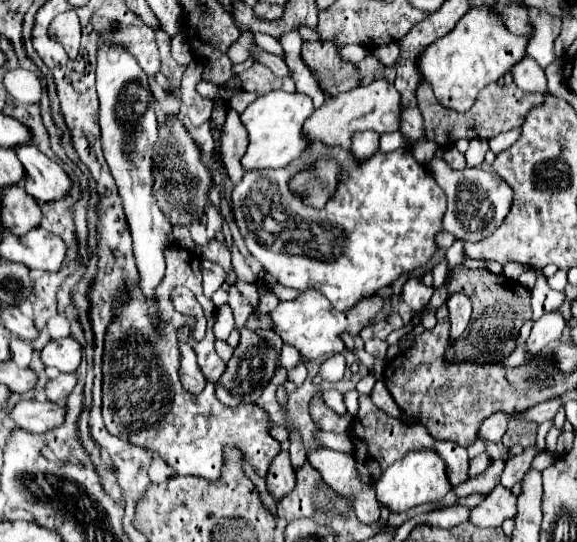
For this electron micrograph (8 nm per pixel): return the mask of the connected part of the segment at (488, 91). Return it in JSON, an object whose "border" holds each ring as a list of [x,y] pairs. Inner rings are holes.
{"border":[[[419,83],[417,99],[419,99],[419,109],[423,113],[423,119],[425,119],[427,139],[435,141],[441,147],[447,147],[447,145],[455,143],[457,139],[491,139],[503,131],[521,127],[527,111],[535,103],[541,103],[543,95],[523,91],[523,89],[515,87],[515,83],[503,85],[503,87],[497,83],[491,83],[491,85],[483,87],[475,105],[467,113],[457,113],[457,111],[447,111],[445,107],[439,107],[435,95],[431,95],[431,87],[427,87],[427,83]]]}

